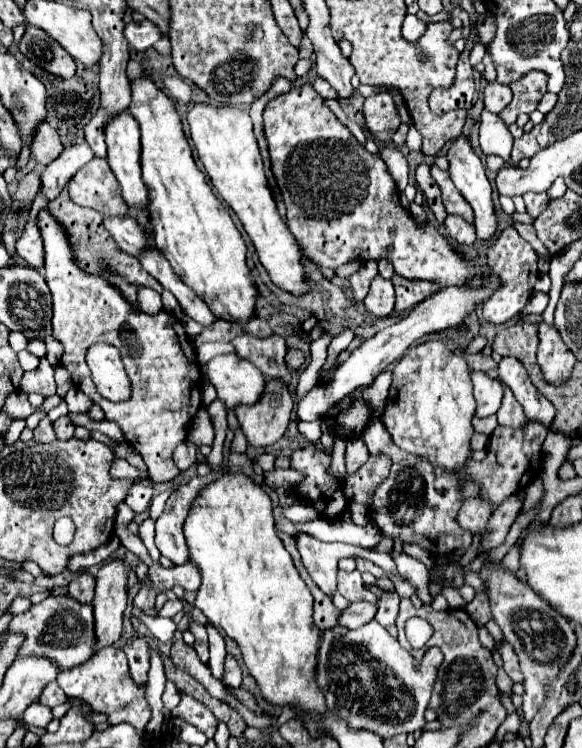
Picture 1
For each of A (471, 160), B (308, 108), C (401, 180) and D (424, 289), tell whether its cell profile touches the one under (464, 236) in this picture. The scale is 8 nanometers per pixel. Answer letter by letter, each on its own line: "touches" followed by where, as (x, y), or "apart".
A: touches (475, 232)
B: touches (448, 238)
C: apart
D: apart

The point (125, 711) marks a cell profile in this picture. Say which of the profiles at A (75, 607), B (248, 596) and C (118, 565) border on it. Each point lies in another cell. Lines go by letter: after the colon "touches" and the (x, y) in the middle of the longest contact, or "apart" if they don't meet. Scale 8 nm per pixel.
A: touches (79, 663)
B: apart
C: touches (105, 646)

